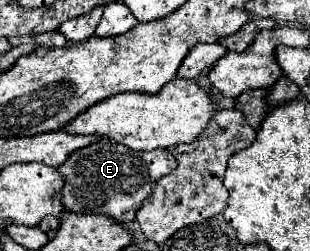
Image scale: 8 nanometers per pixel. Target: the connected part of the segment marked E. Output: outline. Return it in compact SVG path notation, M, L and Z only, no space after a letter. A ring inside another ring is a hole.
M101 140L97 144L77 150L65 164L57 170L65 176L63 204L69 212L83 214L105 214L121 224L135 220L135 212L141 204L153 194L153 184L173 172L177 160L169 150L151 150L151 152L133 152L131 148Z

